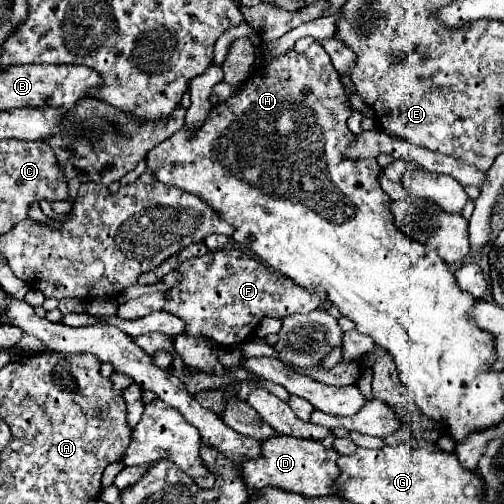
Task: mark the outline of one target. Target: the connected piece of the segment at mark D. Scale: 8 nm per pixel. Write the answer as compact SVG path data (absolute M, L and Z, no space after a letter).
M279 435L279 437L263 441L261 451L263 451L263 457L247 459L243 463L243 471L247 475L247 487L251 489L277 487L277 489L299 493L305 497L335 497L337 495L333 485L339 477L337 459L341 457L341 453L337 453L333 447L325 447L321 441Z

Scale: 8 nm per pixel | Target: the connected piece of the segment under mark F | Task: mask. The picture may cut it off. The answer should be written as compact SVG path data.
M219 249L203 257L187 259L175 273L177 281L167 291L167 303L161 311L183 319L187 335L205 337L219 349L237 349L237 345L253 335L263 317L283 319L293 313L309 313L327 301L323 287L315 291L299 287L239 249Z

